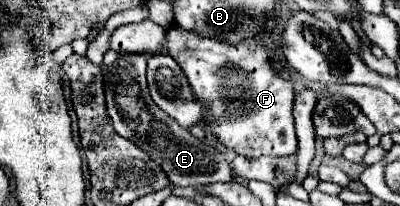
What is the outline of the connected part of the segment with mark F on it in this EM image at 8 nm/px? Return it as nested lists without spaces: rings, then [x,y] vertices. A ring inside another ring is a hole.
[[[173,24],[167,28],[167,50],[169,56],[181,66],[185,72],[193,96],[203,104],[203,120],[211,128],[213,136],[229,150],[241,156],[291,156],[297,152],[297,136],[293,128],[293,84],[281,78],[271,66],[271,50],[261,38],[247,38],[247,42],[239,42],[239,46],[227,46],[227,42],[217,42],[213,38],[201,38],[191,30],[181,30],[181,26]]]

